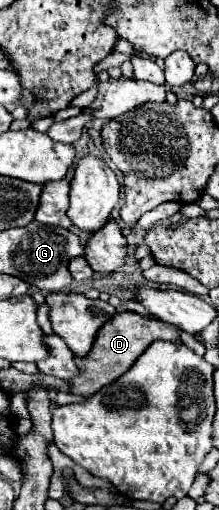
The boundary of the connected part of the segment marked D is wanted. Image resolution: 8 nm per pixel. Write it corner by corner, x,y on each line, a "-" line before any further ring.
121,311
121,313
113,315
99,329
99,335
95,337
95,347
91,347
91,355
75,357
79,375
69,381
69,387
71,387
69,391
73,395
83,395
83,397
97,393
101,387
105,387
107,383
113,383
119,375
123,375
155,339
167,339
173,343
181,343
179,333
181,331
177,327
171,327
169,323
165,323
161,319
145,319
145,317
139,317
137,313
129,313
129,311

